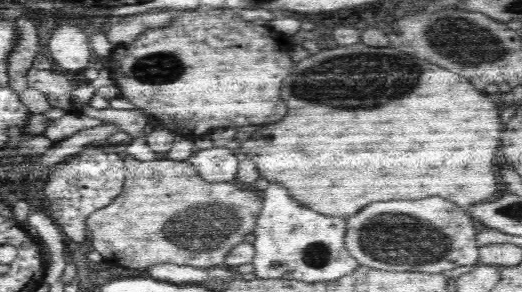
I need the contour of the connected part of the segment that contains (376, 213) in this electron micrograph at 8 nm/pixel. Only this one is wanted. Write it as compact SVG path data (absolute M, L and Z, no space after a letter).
M425 197L425 199L397 199L397 201L377 201L361 213L347 218L347 235L345 248L361 266L367 266L381 271L418 273L443 273L463 265L477 266L479 247L476 245L477 230L473 226L475 221L467 215L465 209L453 205L441 197Z

